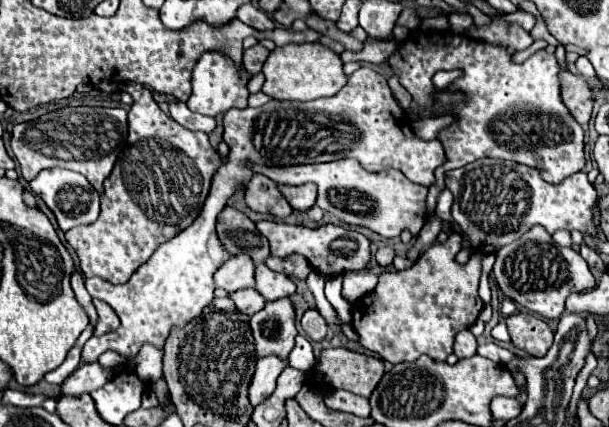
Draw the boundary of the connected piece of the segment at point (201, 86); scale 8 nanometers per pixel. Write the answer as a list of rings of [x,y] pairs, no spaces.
[[[207,51],[205,55],[202,55],[193,69],[193,93],[187,101],[187,107],[195,113],[201,113],[201,115],[219,115],[219,113],[225,113],[227,109],[231,107],[247,107],[247,97],[249,97],[249,91],[247,91],[247,81],[251,79],[251,75],[247,71],[243,71],[239,75],[239,71],[235,69],[233,61],[227,59],[225,55],[221,53],[215,53],[215,51]]]

